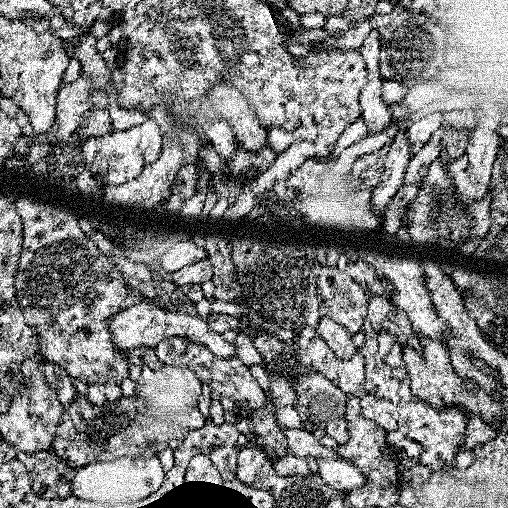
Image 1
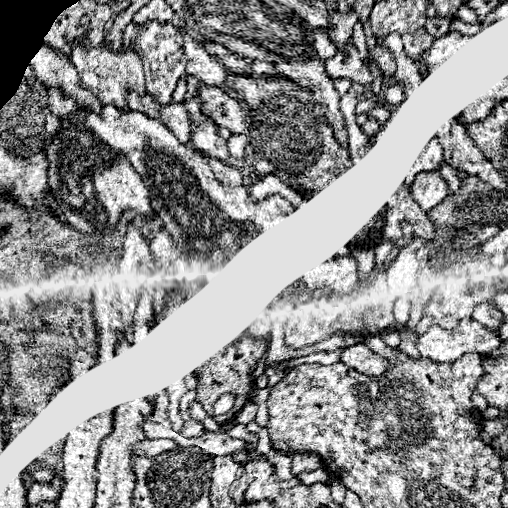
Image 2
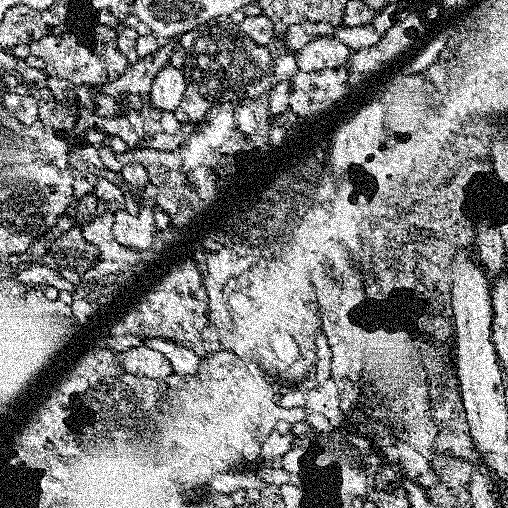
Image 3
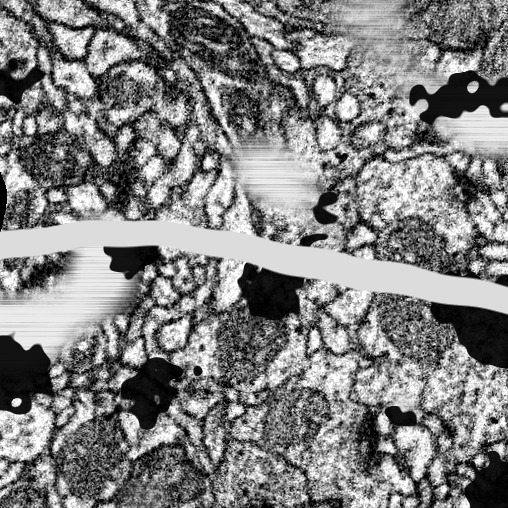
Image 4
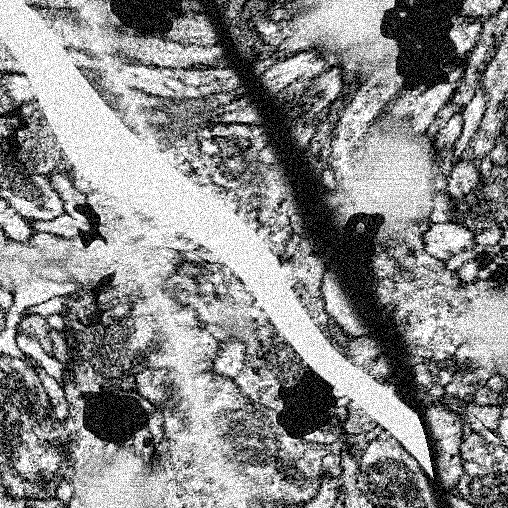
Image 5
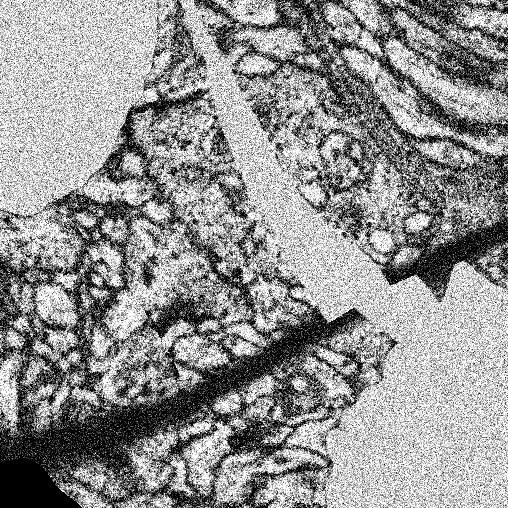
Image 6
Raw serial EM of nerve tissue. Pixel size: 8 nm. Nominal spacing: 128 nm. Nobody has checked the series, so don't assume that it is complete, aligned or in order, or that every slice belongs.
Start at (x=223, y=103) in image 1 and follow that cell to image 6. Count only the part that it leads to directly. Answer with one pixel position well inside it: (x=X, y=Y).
(x=198, y=351)

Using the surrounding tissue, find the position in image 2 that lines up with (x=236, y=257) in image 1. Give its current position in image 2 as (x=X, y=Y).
(x=340, y=163)

